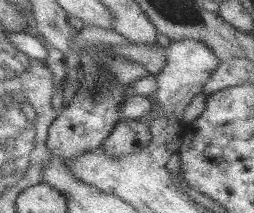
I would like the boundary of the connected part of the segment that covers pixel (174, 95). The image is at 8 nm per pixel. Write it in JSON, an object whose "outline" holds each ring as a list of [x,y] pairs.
{"outline":[[[201,40],[171,41],[167,49],[167,65],[163,66],[163,70],[156,75],[158,88],[152,95],[153,107],[145,119],[153,122],[156,115],[162,115],[163,120],[173,117],[181,118],[191,99],[198,93],[202,93],[203,86],[209,81],[220,62],[217,54]]]}

